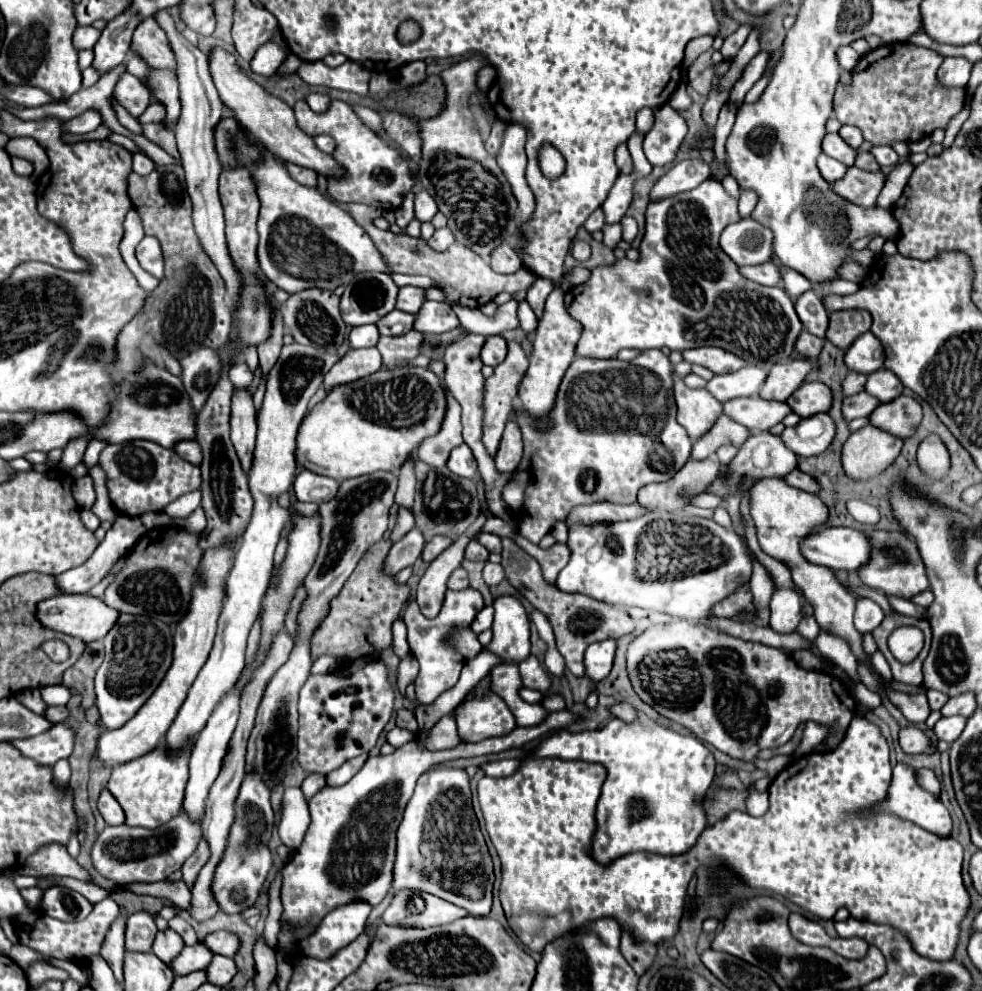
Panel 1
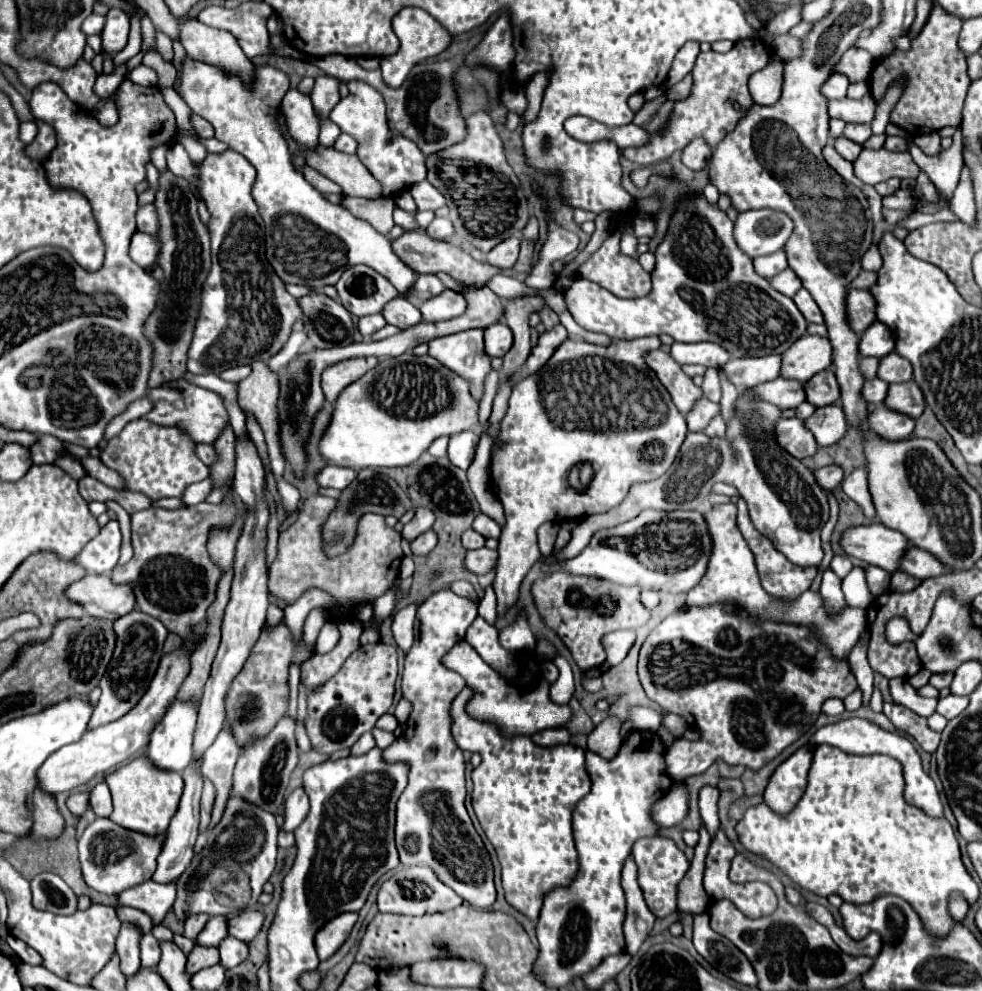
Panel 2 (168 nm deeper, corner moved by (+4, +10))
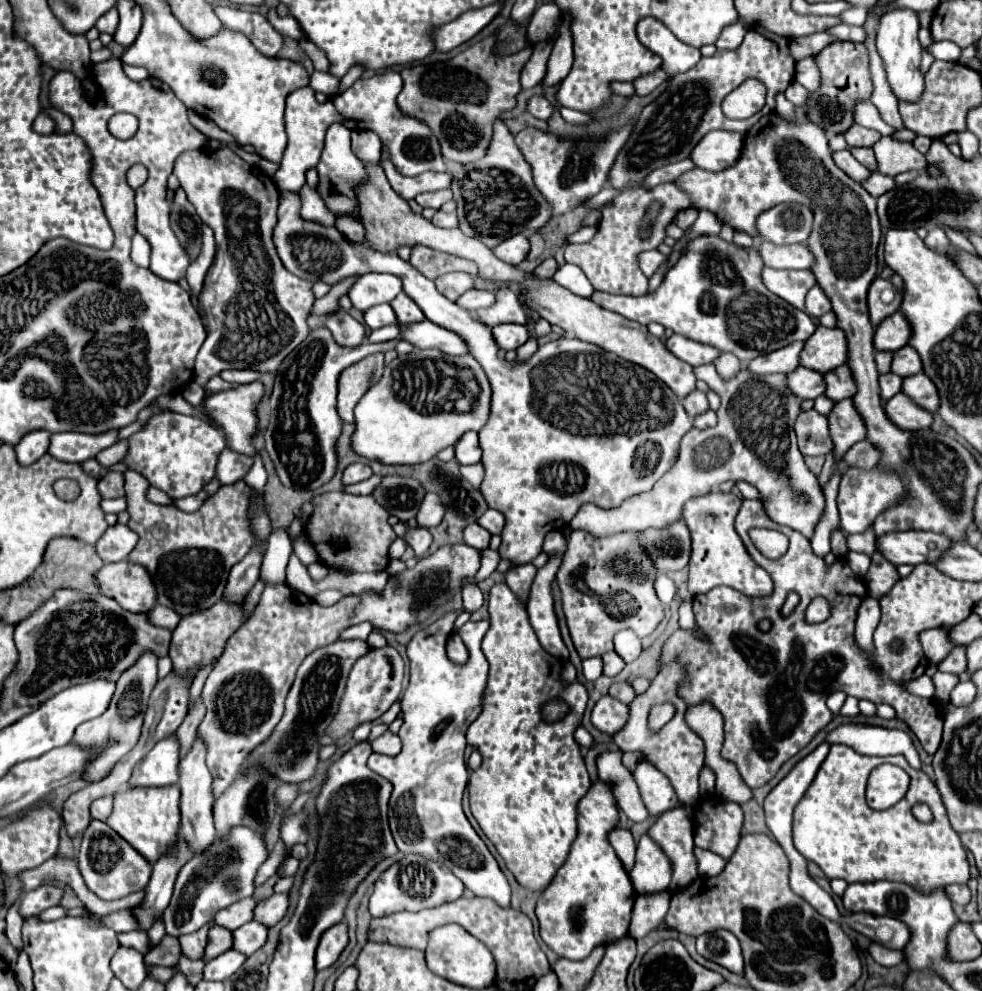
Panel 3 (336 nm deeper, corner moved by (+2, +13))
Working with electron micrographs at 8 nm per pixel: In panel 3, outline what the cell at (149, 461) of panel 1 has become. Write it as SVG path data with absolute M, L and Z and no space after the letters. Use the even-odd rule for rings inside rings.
M163 412L153 416L141 432L129 438L125 464L143 474L153 488L159 488L177 500L201 492L203 486L215 478L215 460L219 460L223 448L225 436L217 428L193 416Z

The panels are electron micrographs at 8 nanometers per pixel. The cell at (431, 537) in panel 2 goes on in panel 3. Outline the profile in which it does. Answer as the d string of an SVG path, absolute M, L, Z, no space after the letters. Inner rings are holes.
M413 528L405 534L405 542L413 548L415 556L421 558L427 554L429 546L431 546L431 532L425 528Z

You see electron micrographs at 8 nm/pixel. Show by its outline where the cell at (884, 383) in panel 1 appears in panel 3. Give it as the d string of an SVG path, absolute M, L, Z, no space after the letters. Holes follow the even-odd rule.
M903 346L899 352L895 352L895 358L893 358L893 366L891 370L899 376L911 376L911 374L917 374L923 370L923 364L921 364L921 358L919 354L915 352L915 348L911 346Z

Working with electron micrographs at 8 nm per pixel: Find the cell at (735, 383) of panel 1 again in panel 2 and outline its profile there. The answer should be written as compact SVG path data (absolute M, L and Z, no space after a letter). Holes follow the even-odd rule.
M769 355L769 357L745 357L745 359L729 359L721 371L725 377L737 387L755 387L759 383L771 381L779 377L781 357Z

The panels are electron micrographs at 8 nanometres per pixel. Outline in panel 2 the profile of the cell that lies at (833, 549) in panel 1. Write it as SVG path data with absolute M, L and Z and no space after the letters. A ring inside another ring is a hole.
M869 523L845 529L839 545L849 557L863 559L869 565L895 573L899 559L911 543L899 531L889 529L883 523Z

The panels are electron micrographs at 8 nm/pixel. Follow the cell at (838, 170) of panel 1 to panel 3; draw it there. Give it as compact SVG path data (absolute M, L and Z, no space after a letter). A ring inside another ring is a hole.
M849 150L835 152L835 154L833 154L833 160L835 160L835 164L837 164L849 178L853 178L855 182L865 180L865 178L871 174L863 164L859 164L859 162L855 160L855 156L851 156Z

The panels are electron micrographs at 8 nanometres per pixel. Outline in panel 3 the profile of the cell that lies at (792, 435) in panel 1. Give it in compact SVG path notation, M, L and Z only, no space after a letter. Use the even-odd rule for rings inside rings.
M851 398L841 400L835 404L833 412L829 414L829 428L831 428L831 438L835 444L835 458L839 460L855 442L863 440L867 436L865 422L861 414L857 412L855 404Z

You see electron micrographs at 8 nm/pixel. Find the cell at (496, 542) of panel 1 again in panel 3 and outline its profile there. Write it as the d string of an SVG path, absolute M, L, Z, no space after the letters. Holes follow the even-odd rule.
M487 510L479 520L477 520L483 528L487 528L491 534L501 534L503 524L505 524L505 516L499 510Z

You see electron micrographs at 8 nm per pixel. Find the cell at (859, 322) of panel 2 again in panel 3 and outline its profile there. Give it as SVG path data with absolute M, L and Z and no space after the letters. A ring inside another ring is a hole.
M877 278L871 288L869 288L869 316L871 316L871 324L877 326L879 322L883 322L887 316L891 316L895 310L899 310L901 306L901 298L903 292L899 288L895 288L889 280Z

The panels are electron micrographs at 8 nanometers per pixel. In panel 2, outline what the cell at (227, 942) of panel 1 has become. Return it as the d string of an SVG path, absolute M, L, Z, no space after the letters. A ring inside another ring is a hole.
M245 909L243 913L229 917L229 935L249 943L257 935L261 925L263 925L263 913Z

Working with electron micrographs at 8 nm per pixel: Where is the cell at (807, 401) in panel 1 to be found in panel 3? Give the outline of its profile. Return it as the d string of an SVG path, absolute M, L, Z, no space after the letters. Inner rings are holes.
M843 364L843 366L827 372L825 374L825 382L827 382L825 396L829 396L835 402L845 400L845 398L853 398L855 392L857 392L855 380L853 380L853 372L851 372L849 364Z

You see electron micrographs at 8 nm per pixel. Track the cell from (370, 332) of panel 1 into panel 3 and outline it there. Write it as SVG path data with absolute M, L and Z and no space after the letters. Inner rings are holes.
M381 304L381 306L369 308L365 312L365 324L371 330L375 330L375 328L383 328L387 324L397 324L397 316L389 304Z

